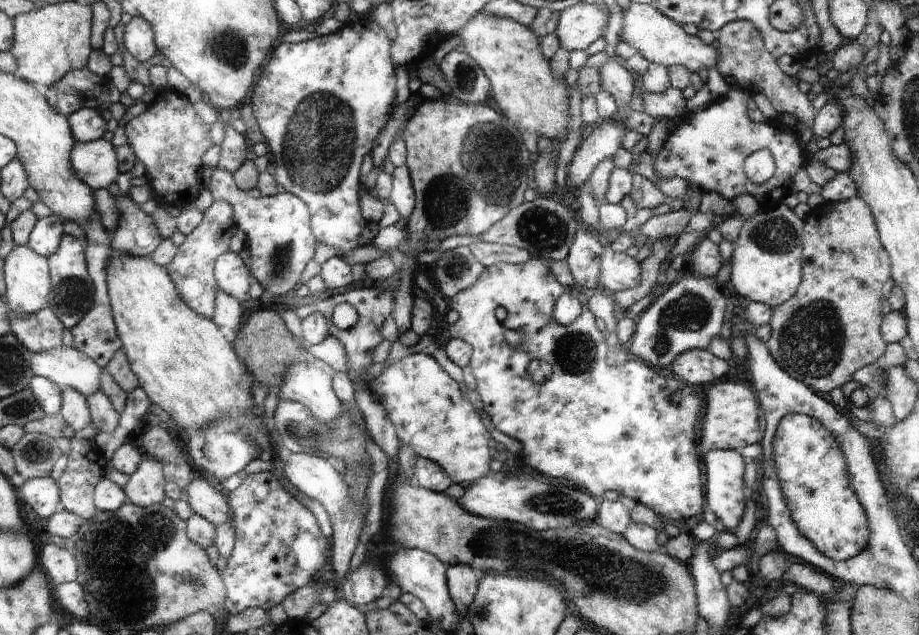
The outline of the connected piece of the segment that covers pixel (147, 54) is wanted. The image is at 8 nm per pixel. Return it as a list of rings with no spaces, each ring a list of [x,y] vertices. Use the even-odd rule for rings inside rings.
[[[133,17],[126,26],[124,44],[139,62],[148,62],[160,52],[155,26],[146,17]]]

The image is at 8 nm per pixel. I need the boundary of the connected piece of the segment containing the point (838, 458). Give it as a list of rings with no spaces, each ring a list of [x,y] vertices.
[[[798,413],[784,416],[777,426],[776,438],[773,440],[773,465],[792,520],[801,533],[813,541],[818,552],[832,560],[845,561],[866,550],[870,539],[867,512],[854,492],[849,479],[848,464],[838,440],[821,421]]]

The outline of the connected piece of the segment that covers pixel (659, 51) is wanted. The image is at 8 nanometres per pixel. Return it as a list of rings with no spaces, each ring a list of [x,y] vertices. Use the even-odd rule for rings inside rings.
[[[630,1],[626,8],[613,7],[622,11],[621,41],[635,48],[649,63],[685,66],[690,72],[697,72],[700,68],[709,68],[717,63],[717,49],[704,44],[699,37],[690,36],[682,29],[681,24],[664,13],[653,4]]]

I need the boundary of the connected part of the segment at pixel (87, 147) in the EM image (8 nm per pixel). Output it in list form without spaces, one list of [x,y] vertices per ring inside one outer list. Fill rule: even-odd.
[[[105,139],[77,141],[73,167],[78,176],[95,190],[109,189],[122,173],[115,144]]]

